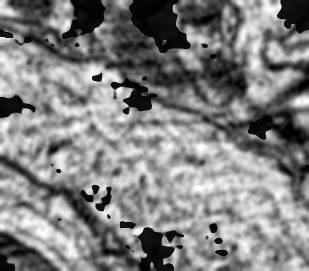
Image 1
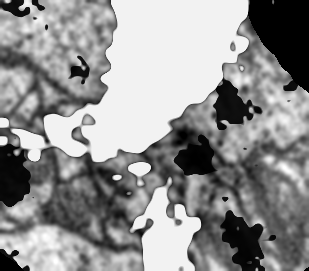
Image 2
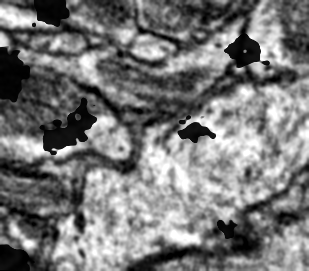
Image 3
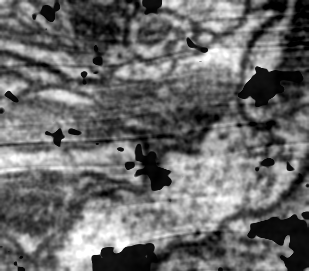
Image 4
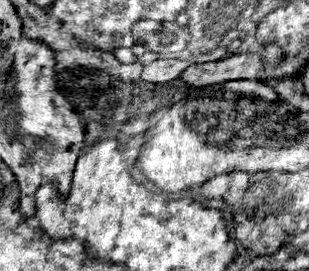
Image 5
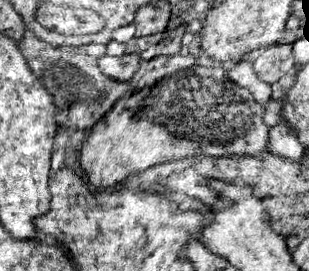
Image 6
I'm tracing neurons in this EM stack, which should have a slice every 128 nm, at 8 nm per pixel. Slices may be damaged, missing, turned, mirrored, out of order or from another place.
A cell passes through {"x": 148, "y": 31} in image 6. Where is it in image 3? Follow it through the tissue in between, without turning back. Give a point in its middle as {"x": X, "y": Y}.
{"x": 172, "y": 16}

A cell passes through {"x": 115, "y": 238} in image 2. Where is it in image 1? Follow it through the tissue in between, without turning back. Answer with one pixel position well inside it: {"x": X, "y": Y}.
{"x": 227, "y": 17}

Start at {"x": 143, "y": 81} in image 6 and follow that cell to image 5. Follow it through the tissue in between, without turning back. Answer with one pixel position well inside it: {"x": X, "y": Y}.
{"x": 201, "y": 75}

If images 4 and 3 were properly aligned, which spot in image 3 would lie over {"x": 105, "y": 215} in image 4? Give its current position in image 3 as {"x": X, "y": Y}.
{"x": 105, "y": 201}

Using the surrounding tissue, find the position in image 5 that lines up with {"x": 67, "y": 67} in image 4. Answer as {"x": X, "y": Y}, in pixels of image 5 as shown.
{"x": 239, "y": 61}

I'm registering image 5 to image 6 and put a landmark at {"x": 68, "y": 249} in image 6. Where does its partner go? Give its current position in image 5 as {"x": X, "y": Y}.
{"x": 89, "y": 255}

